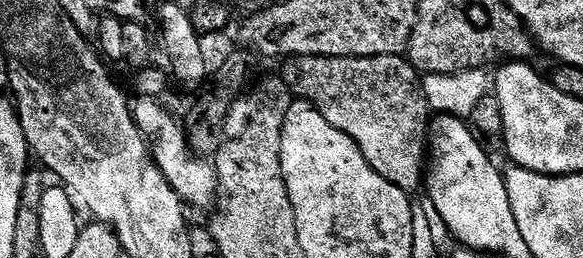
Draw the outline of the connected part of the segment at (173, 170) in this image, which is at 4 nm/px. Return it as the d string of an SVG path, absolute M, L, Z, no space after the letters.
M139 96L133 102L134 122L147 142L152 143L152 158L158 170L168 179L168 183L187 206L209 210L215 204L218 192L218 177L209 160L203 159L190 149L186 131L181 120L178 121L157 100Z

